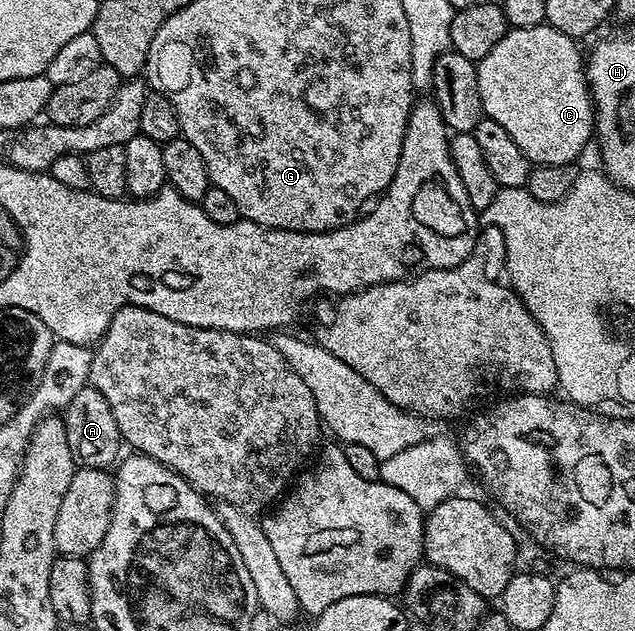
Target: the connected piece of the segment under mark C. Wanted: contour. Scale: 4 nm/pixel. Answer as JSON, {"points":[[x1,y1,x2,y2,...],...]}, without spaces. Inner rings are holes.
{"points":[[541,24,540,26,528,26,527,28,510,28,504,34,504,38,500,38,500,42,496,42,496,46,492,46,492,51,486,55,483,60,477,61,478,65,478,81,480,82,480,102,485,119,492,122,500,122,500,126,504,126,504,130,508,130,508,135,512,137,512,142,516,142,516,146,520,146,520,150,524,150,524,154,530,159,531,165,539,164,572,164,579,158,578,155,586,148,586,143,591,143,594,131,594,99,590,97,590,83,586,80,586,65,584,63,584,52,578,49,579,41,570,37,566,33,562,33,559,28,553,28,551,24]]}

